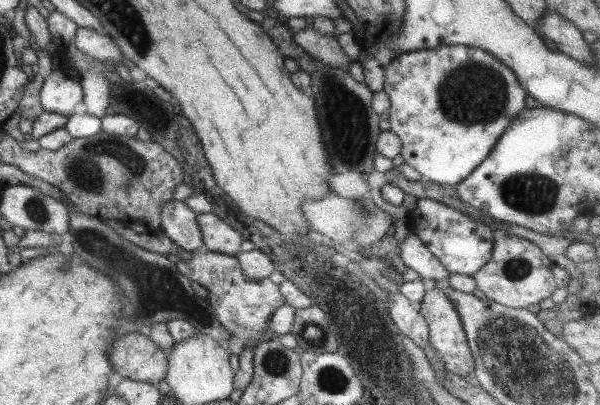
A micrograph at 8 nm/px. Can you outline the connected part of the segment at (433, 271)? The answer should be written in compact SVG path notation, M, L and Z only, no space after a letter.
M410 228L399 247L399 253L404 266L414 270L420 278L445 282L449 277L449 272L428 252Z

